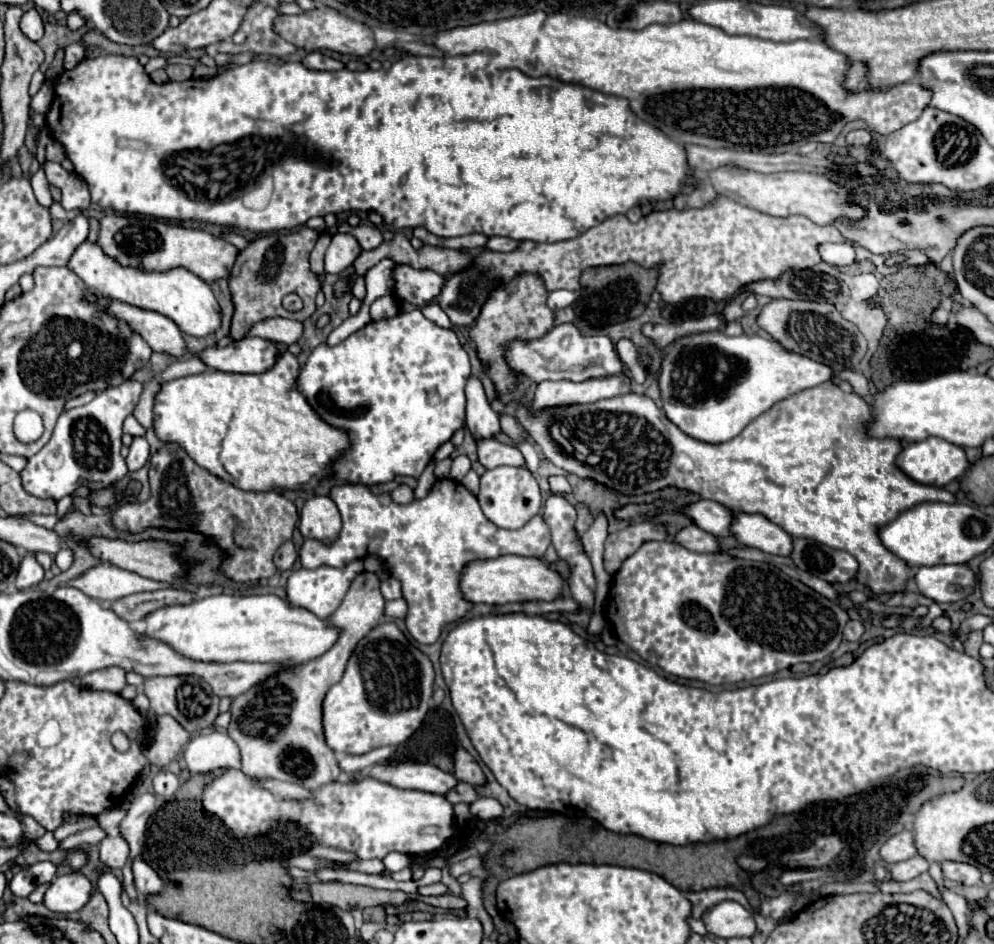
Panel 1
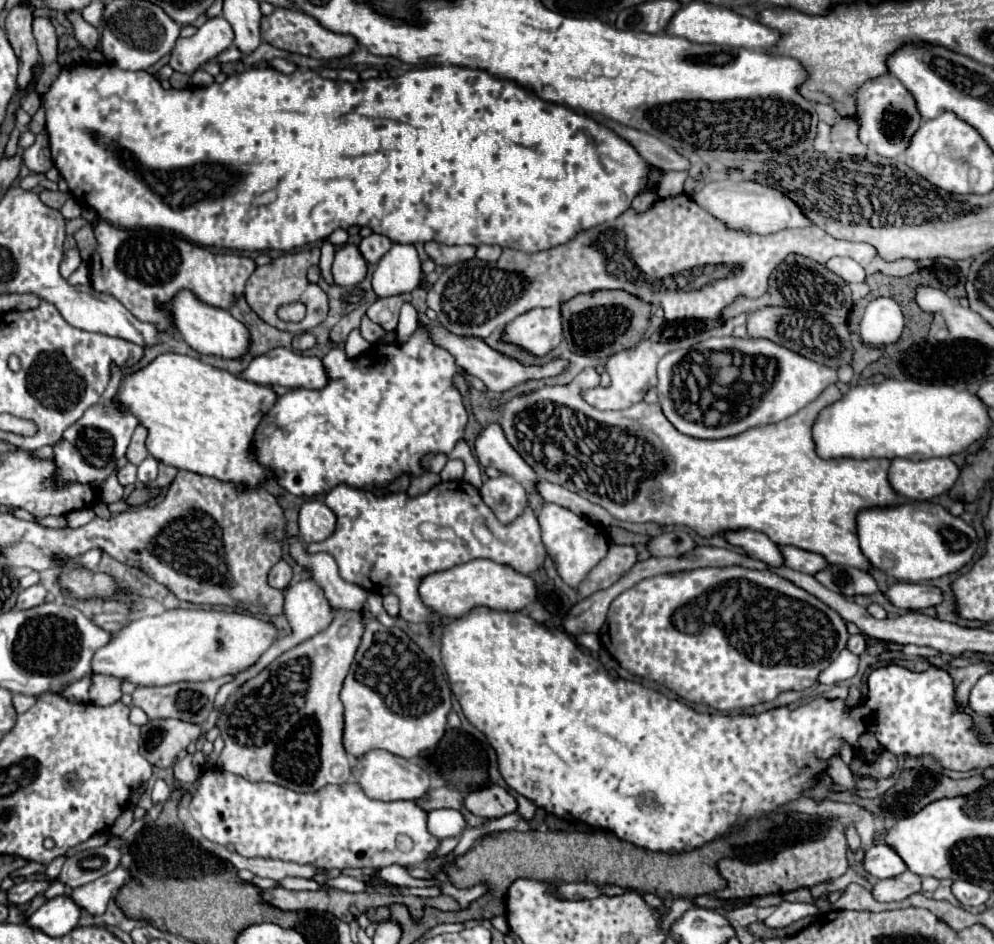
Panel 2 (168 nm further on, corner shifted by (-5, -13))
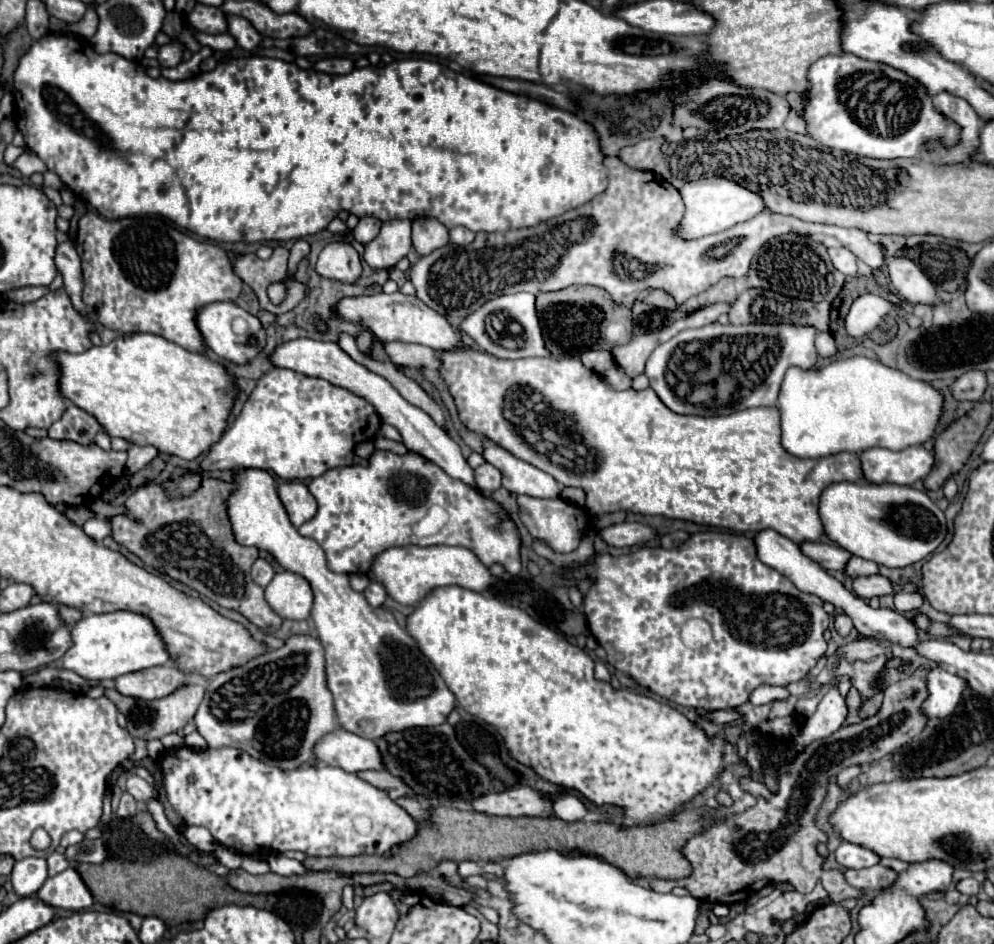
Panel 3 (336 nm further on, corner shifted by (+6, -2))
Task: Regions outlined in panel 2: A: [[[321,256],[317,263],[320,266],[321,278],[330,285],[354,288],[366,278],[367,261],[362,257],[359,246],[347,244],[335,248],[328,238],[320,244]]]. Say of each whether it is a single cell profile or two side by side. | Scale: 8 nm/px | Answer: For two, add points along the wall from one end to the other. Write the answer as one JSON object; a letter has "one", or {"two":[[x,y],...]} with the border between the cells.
{"A":{"two":[[337,248],[333,254],[330,266],[331,277],[335,284]]}}

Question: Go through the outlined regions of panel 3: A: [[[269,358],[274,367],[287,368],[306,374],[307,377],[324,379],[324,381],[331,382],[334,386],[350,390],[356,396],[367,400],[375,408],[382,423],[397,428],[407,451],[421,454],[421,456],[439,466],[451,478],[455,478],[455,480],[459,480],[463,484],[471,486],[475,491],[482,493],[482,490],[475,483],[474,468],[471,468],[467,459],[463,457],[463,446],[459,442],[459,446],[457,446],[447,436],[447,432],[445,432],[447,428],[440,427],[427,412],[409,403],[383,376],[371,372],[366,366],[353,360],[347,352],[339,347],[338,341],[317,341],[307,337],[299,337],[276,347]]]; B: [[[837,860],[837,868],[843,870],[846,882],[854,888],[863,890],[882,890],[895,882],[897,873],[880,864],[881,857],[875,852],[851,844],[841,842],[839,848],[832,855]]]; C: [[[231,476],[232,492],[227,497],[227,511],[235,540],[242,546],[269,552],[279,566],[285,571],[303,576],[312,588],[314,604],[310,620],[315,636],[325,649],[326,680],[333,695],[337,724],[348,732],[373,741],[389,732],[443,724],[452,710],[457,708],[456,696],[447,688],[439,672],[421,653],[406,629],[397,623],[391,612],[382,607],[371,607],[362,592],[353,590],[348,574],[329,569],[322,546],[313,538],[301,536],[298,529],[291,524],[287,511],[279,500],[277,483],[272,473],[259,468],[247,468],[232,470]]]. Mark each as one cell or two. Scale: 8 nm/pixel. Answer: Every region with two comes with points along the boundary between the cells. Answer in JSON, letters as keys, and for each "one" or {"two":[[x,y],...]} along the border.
{"A":"one","B":{"two":[[879,863],[868,867],[845,868],[843,870]]},"C":"one"}

